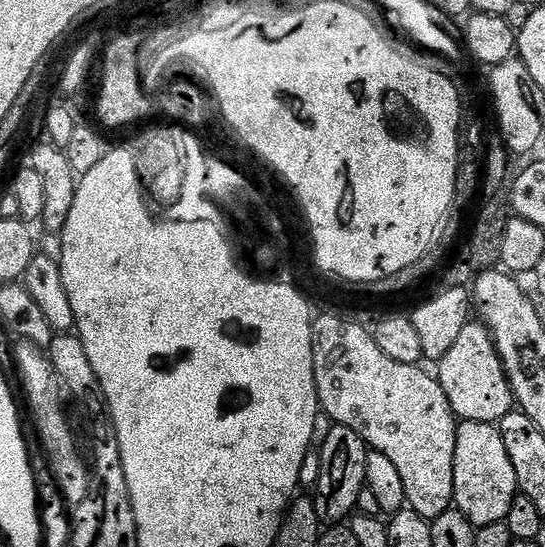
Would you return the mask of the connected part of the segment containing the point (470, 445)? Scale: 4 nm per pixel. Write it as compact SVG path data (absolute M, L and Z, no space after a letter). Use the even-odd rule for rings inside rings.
M461 421L457 427L457 443L455 445L455 505L462 513L466 513L470 521L478 526L490 525L506 520L519 496L515 463L511 463L511 455L507 451L507 443L503 439L500 428L491 421Z

